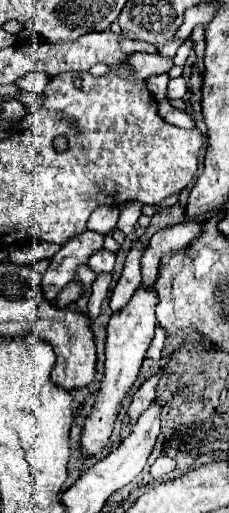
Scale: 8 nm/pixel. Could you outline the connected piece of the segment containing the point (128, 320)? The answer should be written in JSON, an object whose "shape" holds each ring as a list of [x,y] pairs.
{"shape":[[[139,288],[133,296],[131,302],[127,302],[127,308],[121,308],[119,312],[115,312],[107,324],[107,348],[105,348],[105,378],[101,382],[101,390],[95,398],[95,406],[89,414],[89,418],[85,420],[85,428],[83,428],[83,436],[81,436],[81,450],[85,456],[93,456],[97,454],[105,442],[111,436],[117,412],[121,408],[123,398],[127,396],[131,384],[135,382],[141,362],[145,360],[145,352],[153,340],[153,332],[157,326],[155,320],[155,306],[157,306],[157,296],[155,296],[155,288],[147,290],[147,288]]]}

